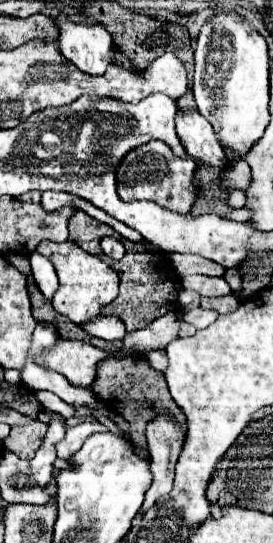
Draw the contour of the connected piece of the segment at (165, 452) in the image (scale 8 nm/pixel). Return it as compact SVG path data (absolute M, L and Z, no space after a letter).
M166 413L166 415L158 415L148 423L146 439L152 459L154 481L146 493L146 501L140 513L148 511L162 495L168 495L172 491L174 467L186 445L188 429L184 425L178 425L176 419L170 413Z

